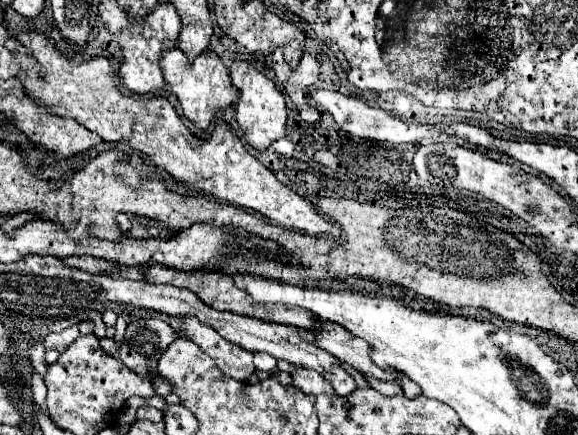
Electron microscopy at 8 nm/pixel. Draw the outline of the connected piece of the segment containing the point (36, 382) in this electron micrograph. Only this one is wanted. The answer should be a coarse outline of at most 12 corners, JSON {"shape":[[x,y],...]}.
{"shape":[[33,371],[31,392],[41,411],[47,411],[47,388],[40,374]]}

